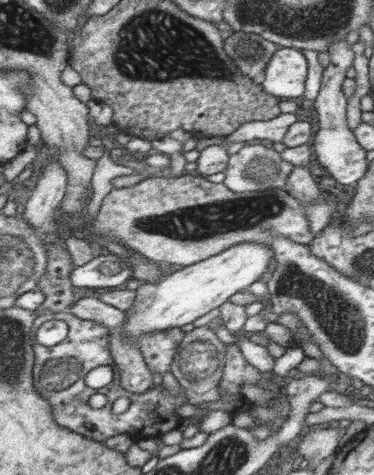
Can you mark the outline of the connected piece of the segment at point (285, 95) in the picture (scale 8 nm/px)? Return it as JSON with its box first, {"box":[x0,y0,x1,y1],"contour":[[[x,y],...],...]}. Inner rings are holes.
{"box":[259,47,308,100],"contour":[[[279,47],[265,66],[259,81],[267,94],[281,100],[304,95],[308,63],[302,50]]]}

